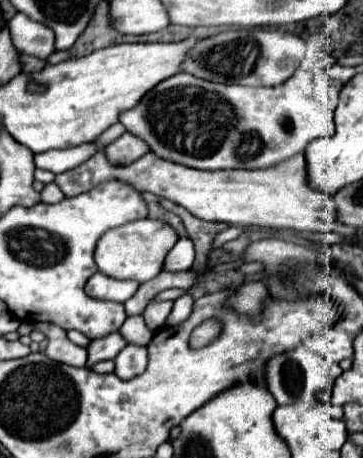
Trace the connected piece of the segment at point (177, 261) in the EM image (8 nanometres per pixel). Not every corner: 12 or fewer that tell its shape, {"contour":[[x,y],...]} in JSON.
{"contour":[[191,239],[167,253],[163,271],[187,271],[195,259]]}

